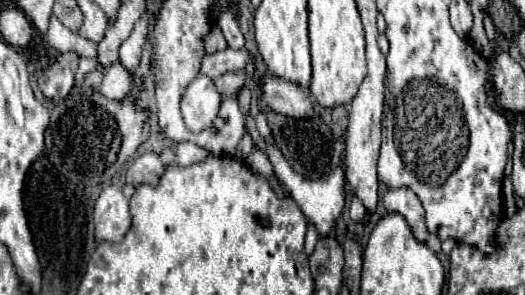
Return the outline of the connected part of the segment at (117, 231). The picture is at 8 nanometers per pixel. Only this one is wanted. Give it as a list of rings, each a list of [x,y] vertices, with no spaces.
[[[107,185],[95,205],[93,205],[93,223],[95,239],[101,241],[119,241],[127,233],[129,221],[129,201],[123,197],[123,191],[115,185]]]

